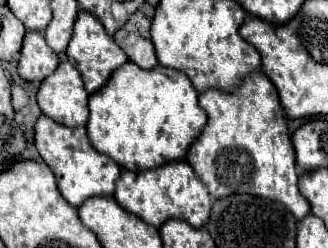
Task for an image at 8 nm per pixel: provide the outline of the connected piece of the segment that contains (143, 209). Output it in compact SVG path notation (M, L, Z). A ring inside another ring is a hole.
M186 160L168 162L168 164L162 164L158 168L144 170L144 172L122 170L120 178L116 180L114 198L124 210L136 214L146 224L152 224L156 228L162 226L170 218L178 218L178 220L188 222L194 228L202 228L212 208L212 198L206 186L200 182L194 168Z

